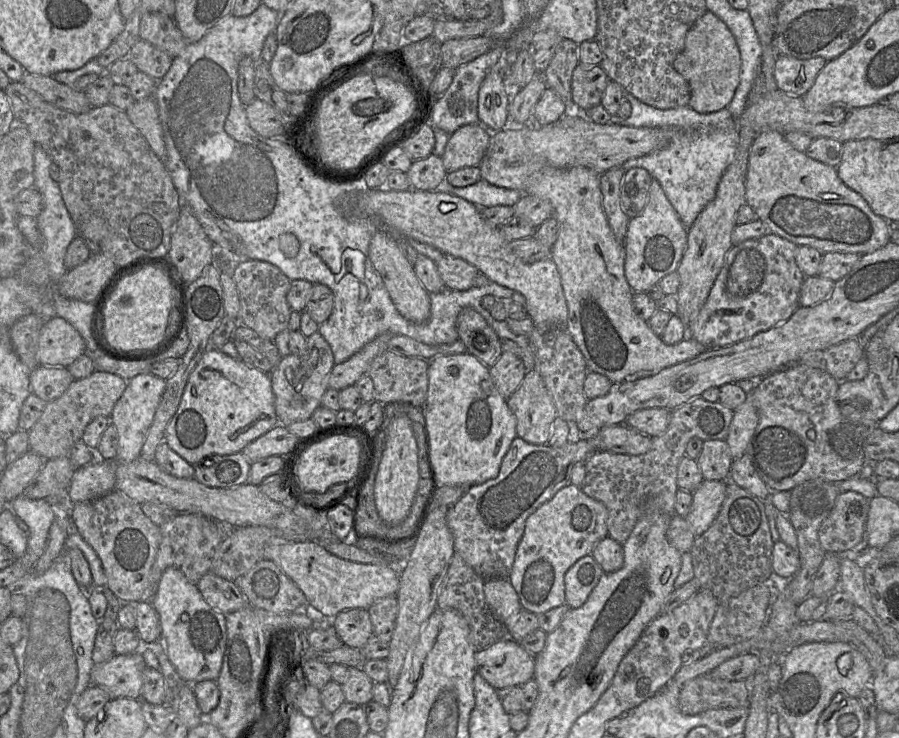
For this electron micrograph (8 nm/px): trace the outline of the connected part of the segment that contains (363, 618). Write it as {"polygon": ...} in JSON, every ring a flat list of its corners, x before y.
{"polygon":[[367,609,344,610,330,620,341,642,349,647,360,649,371,635,372,623]]}

